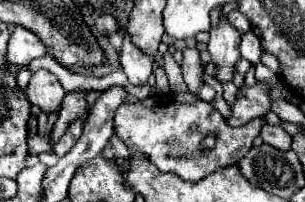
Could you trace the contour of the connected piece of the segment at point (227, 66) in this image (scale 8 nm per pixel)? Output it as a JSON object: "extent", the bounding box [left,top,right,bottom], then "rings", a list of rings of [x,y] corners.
{"extent":[209,19,241,83],"rings":[[[221,19],[217,25],[213,25],[209,33],[211,33],[209,53],[211,53],[213,63],[217,65],[217,79],[221,83],[231,81],[235,73],[233,67],[241,59],[239,55],[241,33],[227,19]]]}

